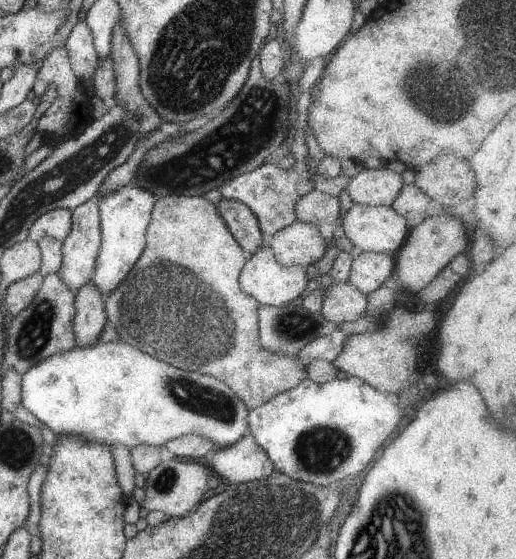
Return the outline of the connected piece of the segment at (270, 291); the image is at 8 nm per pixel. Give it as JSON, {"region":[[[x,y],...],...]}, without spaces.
{"region":[[[266,242],[247,256],[246,262],[238,275],[238,284],[242,292],[254,298],[259,305],[278,306],[299,300],[300,292],[304,290],[308,281],[306,271],[301,266],[282,266],[278,264]]]}

